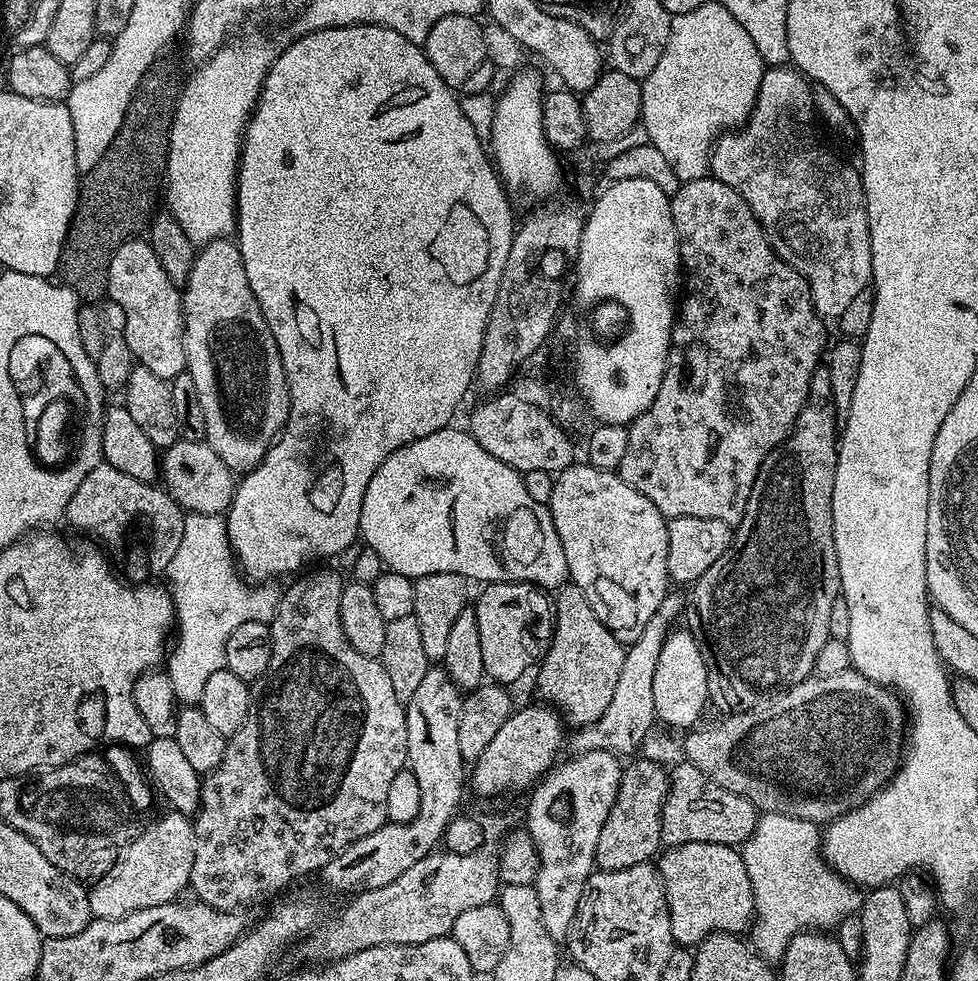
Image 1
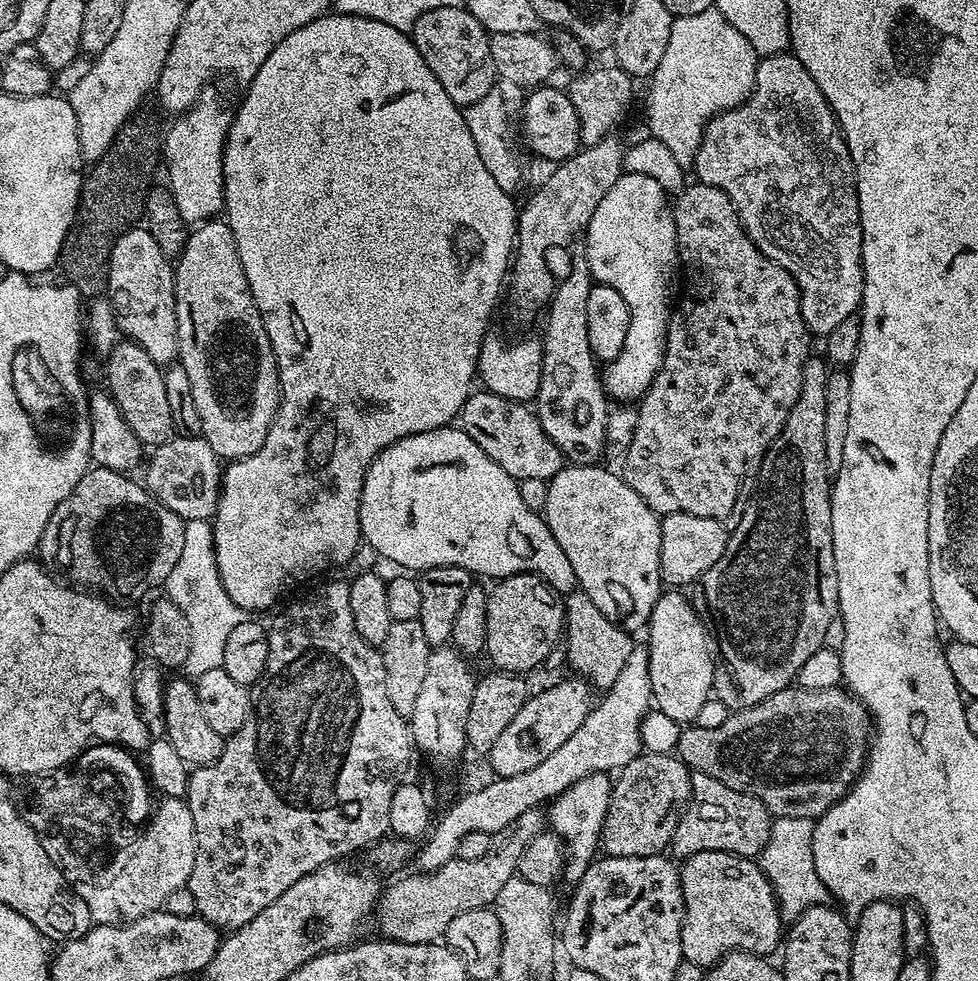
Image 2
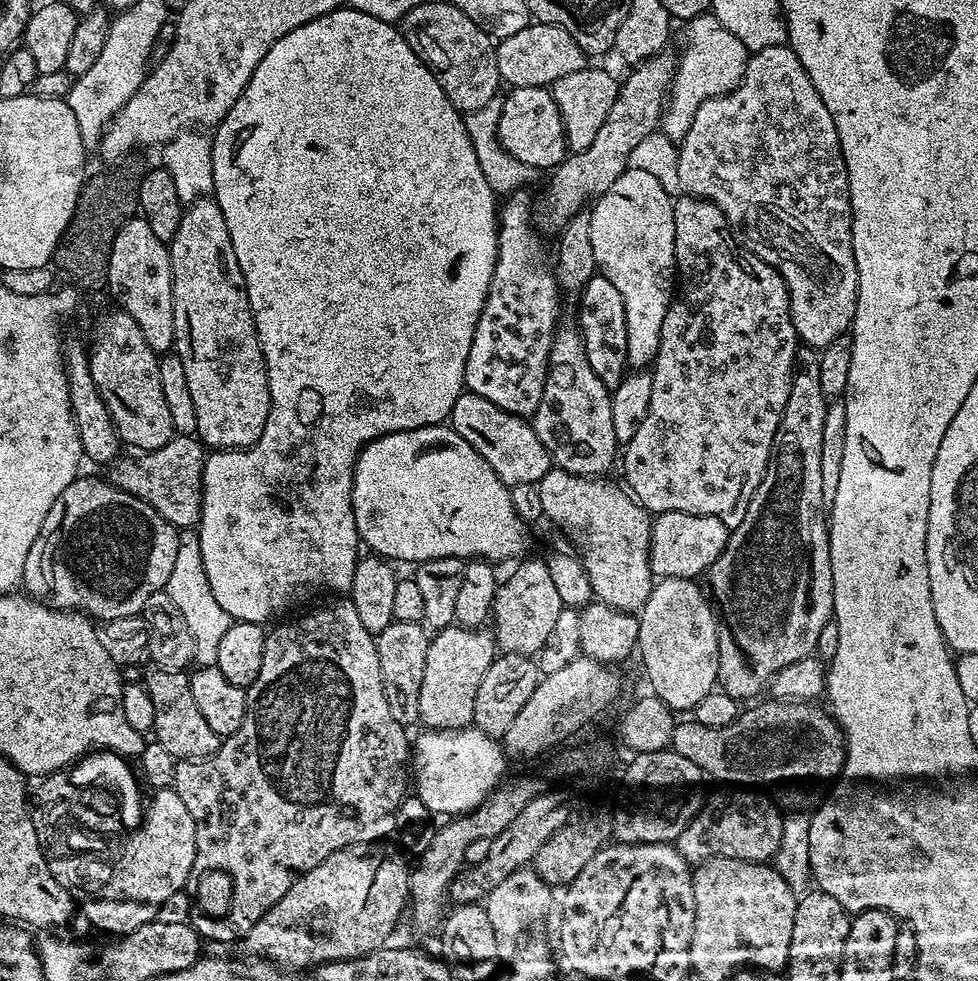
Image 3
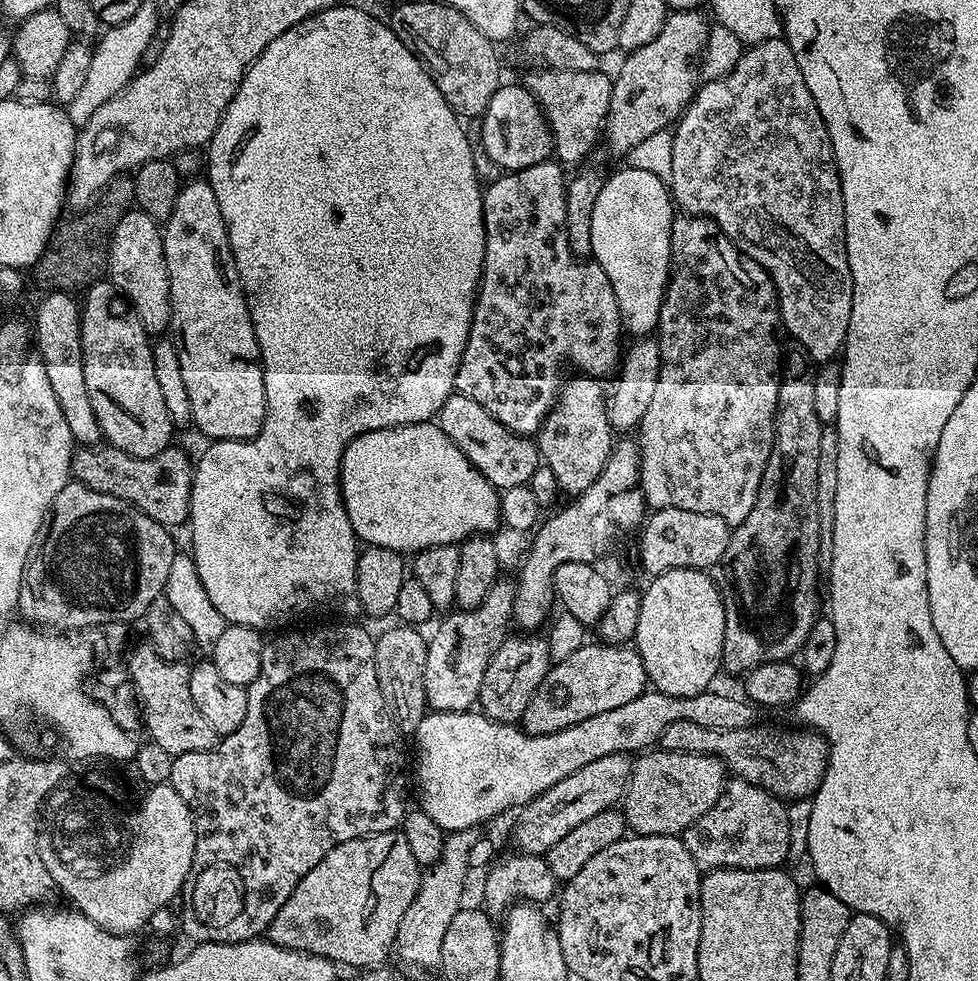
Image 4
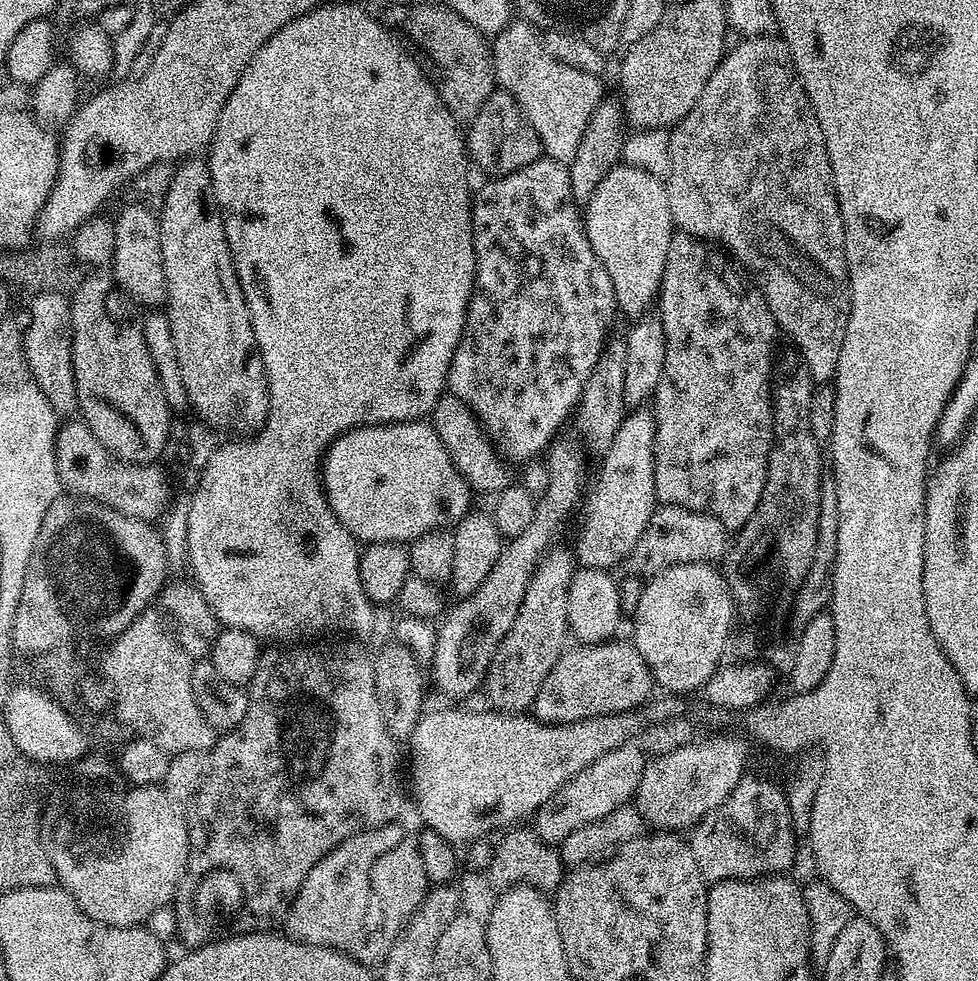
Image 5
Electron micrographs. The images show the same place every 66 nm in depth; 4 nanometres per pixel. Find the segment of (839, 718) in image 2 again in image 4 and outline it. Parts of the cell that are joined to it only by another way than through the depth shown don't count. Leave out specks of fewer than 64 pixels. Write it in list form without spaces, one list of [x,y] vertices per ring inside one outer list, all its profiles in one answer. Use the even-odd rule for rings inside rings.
[[[673,722],[662,730],[658,741],[665,752],[689,752],[716,756],[733,777],[765,788],[785,802],[806,800],[816,795],[828,768],[828,742],[819,732],[803,726],[775,728],[772,724],[757,722],[749,728],[718,730],[697,726],[694,722]]]

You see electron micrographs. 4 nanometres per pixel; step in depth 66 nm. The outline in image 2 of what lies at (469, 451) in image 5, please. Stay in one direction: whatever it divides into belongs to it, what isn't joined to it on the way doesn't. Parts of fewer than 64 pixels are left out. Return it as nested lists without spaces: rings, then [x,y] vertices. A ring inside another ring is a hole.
[[[476,390],[462,406],[458,424],[517,482],[526,478],[549,481],[554,474],[558,474],[558,470],[566,466],[562,450],[558,450],[550,434],[542,430],[542,422],[538,422],[535,411],[527,403],[513,402],[487,390]]]

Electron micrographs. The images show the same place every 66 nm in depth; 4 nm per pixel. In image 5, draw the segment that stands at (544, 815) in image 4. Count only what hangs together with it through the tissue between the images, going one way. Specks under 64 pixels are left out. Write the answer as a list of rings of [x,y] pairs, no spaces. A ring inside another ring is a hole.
[[[629,742],[610,750],[610,754],[602,754],[598,762],[590,762],[586,770],[578,770],[574,778],[570,778],[549,800],[534,814],[534,830],[548,844],[560,845],[570,838],[574,830],[587,826],[590,822],[598,822],[610,814],[610,810],[618,810],[618,806],[629,803],[638,790],[638,782],[642,782],[642,770],[646,763],[643,748]]]

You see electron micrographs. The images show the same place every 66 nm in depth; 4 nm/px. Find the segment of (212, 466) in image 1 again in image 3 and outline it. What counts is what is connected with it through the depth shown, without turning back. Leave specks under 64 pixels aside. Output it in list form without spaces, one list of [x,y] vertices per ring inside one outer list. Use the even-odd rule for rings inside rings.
[[[176,434],[173,435],[170,442],[166,442],[166,446],[162,446],[153,452],[137,455],[137,460],[132,456],[127,456],[127,454],[113,460],[107,469],[107,472],[109,472],[106,473],[106,479],[114,487],[120,488],[123,492],[134,494],[138,498],[142,498],[142,502],[154,506],[154,510],[158,510],[158,514],[162,514],[162,518],[166,518],[166,522],[173,524],[177,530],[192,530],[200,523],[205,455],[205,445],[196,436]]]

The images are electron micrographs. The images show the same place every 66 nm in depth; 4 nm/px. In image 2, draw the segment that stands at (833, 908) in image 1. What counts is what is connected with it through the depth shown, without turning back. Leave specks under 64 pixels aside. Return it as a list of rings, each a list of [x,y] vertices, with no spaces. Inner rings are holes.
[[[781,816],[773,819],[772,837],[760,851],[758,863],[764,871],[765,878],[771,882],[772,889],[776,892],[776,901],[780,904],[781,917],[801,916],[805,908],[823,904],[829,899],[828,889],[824,887],[822,878],[818,878],[818,870],[814,870],[813,827],[813,821],[806,818]]]

